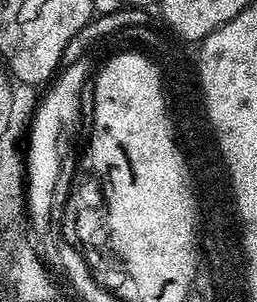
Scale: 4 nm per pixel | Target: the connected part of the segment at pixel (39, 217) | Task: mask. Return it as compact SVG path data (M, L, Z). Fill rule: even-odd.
M87 61L67 64L59 71L58 77L51 83L52 91L43 95L31 120L28 140L28 188L26 187L26 215L31 229L44 234L54 225L50 204L54 204L54 184L58 181L60 151L60 133L64 130L64 121L77 113L80 101L80 89L89 81Z

